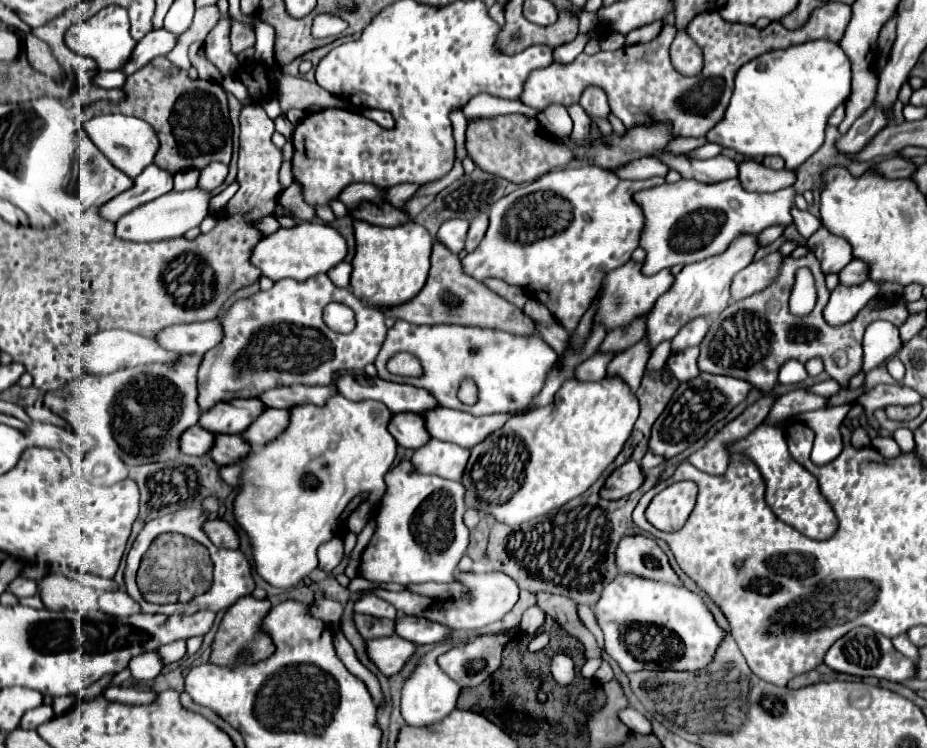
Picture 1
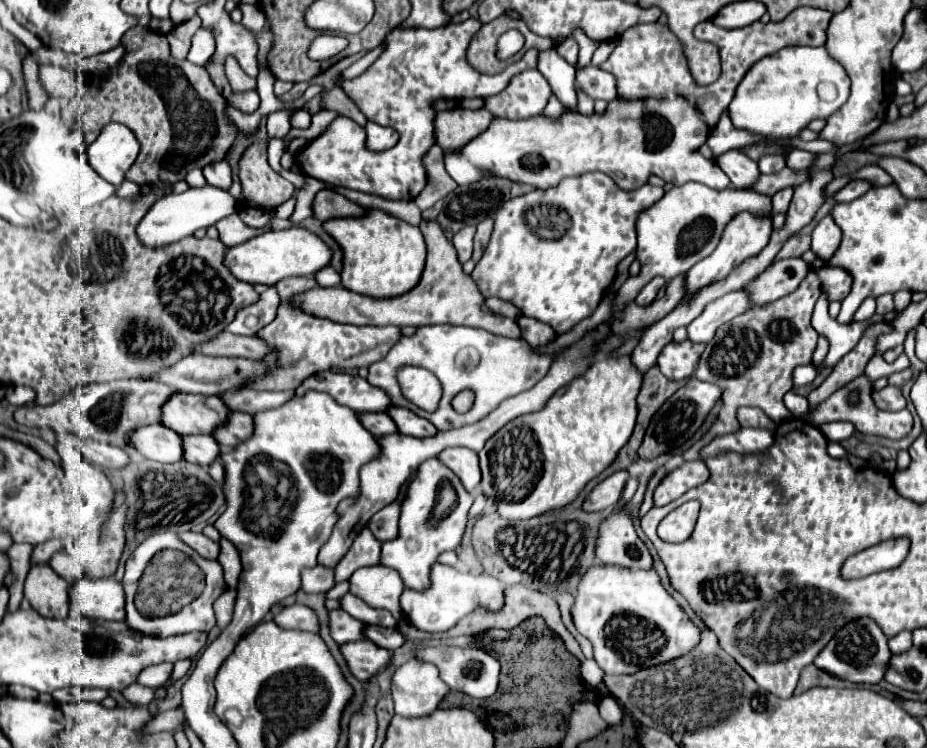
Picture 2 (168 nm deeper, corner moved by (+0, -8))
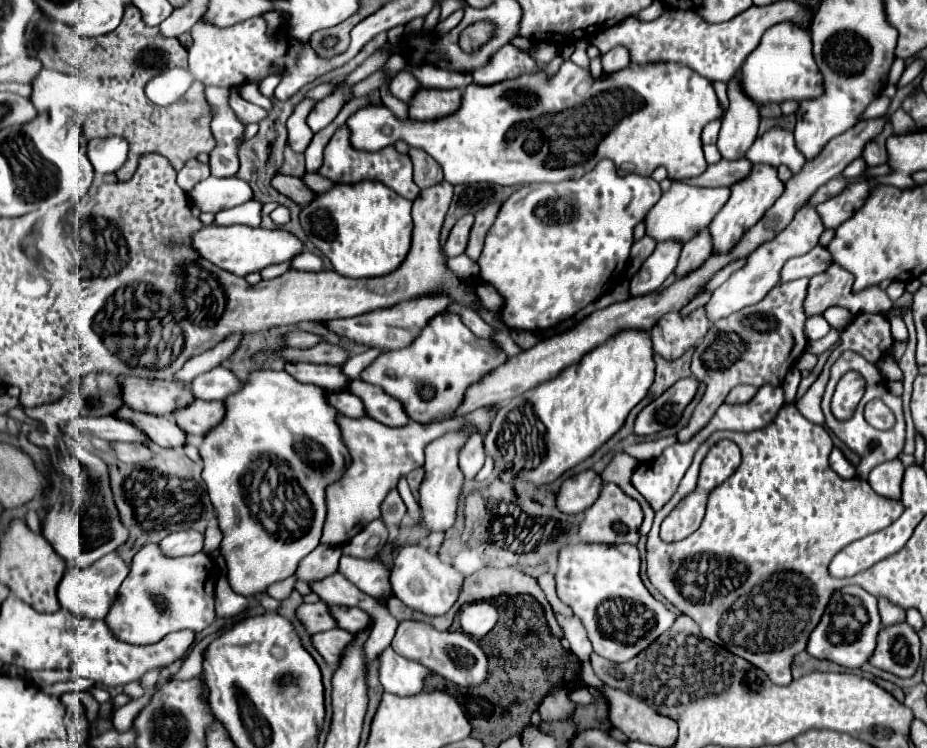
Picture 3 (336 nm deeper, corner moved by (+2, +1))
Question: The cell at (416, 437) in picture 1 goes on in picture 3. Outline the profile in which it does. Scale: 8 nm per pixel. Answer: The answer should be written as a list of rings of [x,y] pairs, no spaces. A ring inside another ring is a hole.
[[[326,391],[326,401],[332,405],[340,415],[346,417],[364,417],[364,405],[360,399],[350,395],[350,391]]]

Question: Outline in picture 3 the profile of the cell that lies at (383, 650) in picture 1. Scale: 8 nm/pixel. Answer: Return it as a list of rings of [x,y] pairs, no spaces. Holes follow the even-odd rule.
[[[336,627],[336,629],[312,635],[312,645],[324,657],[324,661],[334,669],[346,643],[350,643],[350,639],[352,639],[352,635],[348,631],[342,631]]]

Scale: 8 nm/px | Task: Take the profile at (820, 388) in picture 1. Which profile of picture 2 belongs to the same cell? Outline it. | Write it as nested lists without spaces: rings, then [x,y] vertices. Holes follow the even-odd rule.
[[[788,392],[788,394],[784,396],[784,402],[786,402],[786,408],[792,412],[792,416],[796,416],[796,418],[804,416],[804,414],[808,412],[808,408],[810,408],[808,398],[806,398],[806,396],[800,396],[800,394],[796,394],[796,392]]]

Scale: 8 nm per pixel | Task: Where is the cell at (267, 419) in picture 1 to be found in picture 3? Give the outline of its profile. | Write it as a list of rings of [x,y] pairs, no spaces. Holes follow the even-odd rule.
[[[194,399],[186,407],[178,407],[172,411],[170,419],[190,437],[202,437],[210,427],[218,425],[224,415],[222,401],[202,401]]]

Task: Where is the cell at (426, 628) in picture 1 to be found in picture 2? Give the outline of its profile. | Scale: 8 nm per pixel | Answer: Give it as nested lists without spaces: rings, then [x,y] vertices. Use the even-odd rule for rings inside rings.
[[[368,626],[368,640],[374,640],[380,648],[396,650],[406,642],[406,636],[398,628],[384,628],[384,626]]]

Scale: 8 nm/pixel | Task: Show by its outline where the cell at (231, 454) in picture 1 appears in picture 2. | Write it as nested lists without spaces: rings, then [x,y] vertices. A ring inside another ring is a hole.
[[[186,436],[184,438],[184,460],[208,468],[222,454],[220,444],[214,436]]]

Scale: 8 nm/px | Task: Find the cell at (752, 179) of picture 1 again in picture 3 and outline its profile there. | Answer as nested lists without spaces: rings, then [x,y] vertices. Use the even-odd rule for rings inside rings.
[[[740,73],[726,83],[728,109],[722,117],[722,129],[718,135],[718,149],[724,159],[740,159],[758,137],[760,113],[758,105],[742,91]]]

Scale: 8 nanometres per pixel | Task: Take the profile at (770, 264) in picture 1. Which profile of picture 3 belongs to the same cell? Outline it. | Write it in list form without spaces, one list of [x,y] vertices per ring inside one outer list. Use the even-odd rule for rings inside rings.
[[[818,245],[810,253],[790,259],[786,263],[786,267],[782,269],[782,281],[792,281],[792,279],[800,279],[800,277],[810,279],[818,273],[824,273],[832,263],[834,263],[834,259],[832,259],[830,251],[822,245]]]

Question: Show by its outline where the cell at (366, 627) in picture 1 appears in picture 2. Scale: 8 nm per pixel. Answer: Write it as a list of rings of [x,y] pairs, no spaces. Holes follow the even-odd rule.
[[[342,608],[330,610],[330,632],[338,644],[366,640],[366,624],[348,616],[348,612],[344,612]]]

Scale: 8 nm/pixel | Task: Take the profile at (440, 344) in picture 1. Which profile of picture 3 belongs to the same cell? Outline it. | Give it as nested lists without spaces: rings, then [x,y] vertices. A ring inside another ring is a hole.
[[[446,311],[430,319],[430,323],[422,329],[418,339],[410,347],[380,355],[360,373],[360,377],[366,383],[382,387],[390,397],[398,399],[412,421],[428,423],[430,419],[450,413],[452,407],[458,407],[466,387],[470,387],[470,383],[476,383],[482,375],[486,375],[486,371],[492,371],[506,359],[508,357],[490,339],[474,337],[460,315]],[[422,383],[434,389],[434,397],[428,401],[420,399],[418,391]]]

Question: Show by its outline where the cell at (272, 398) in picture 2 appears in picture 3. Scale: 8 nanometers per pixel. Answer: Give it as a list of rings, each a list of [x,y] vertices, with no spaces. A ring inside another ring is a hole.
[[[214,367],[202,375],[198,375],[190,383],[190,393],[196,399],[204,401],[224,401],[226,395],[232,395],[242,387],[242,381],[224,367]]]

